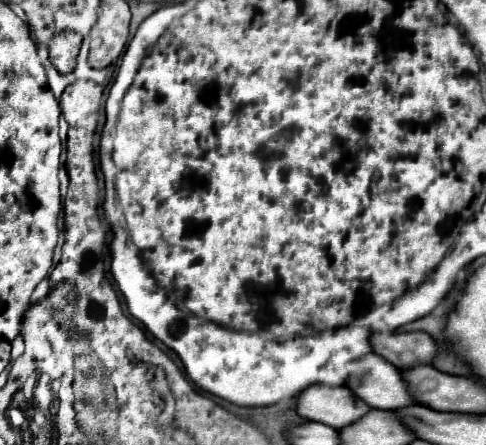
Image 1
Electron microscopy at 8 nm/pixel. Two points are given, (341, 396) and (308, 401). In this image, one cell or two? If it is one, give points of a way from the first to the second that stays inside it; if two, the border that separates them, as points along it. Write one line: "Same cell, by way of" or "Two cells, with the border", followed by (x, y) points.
Same cell, by way of (324, 400)

